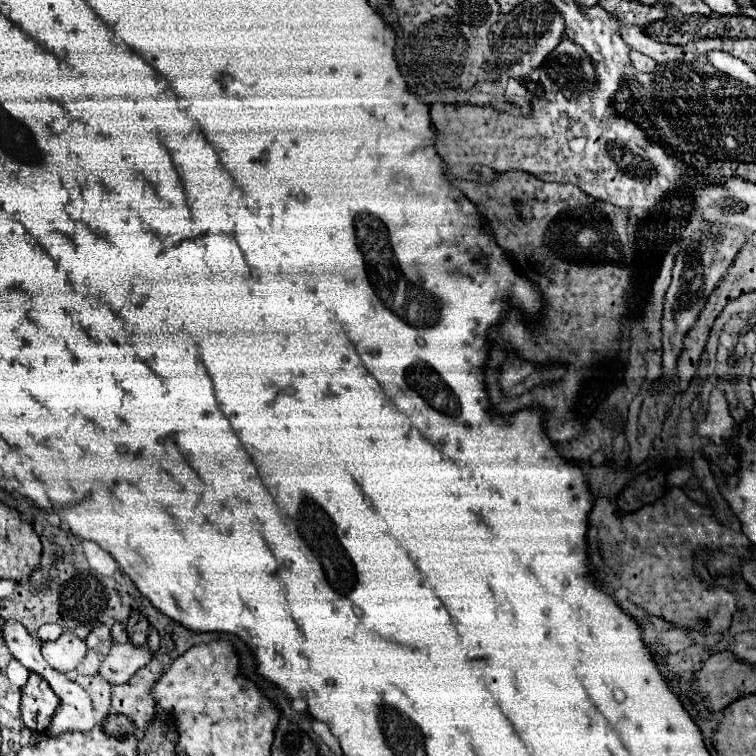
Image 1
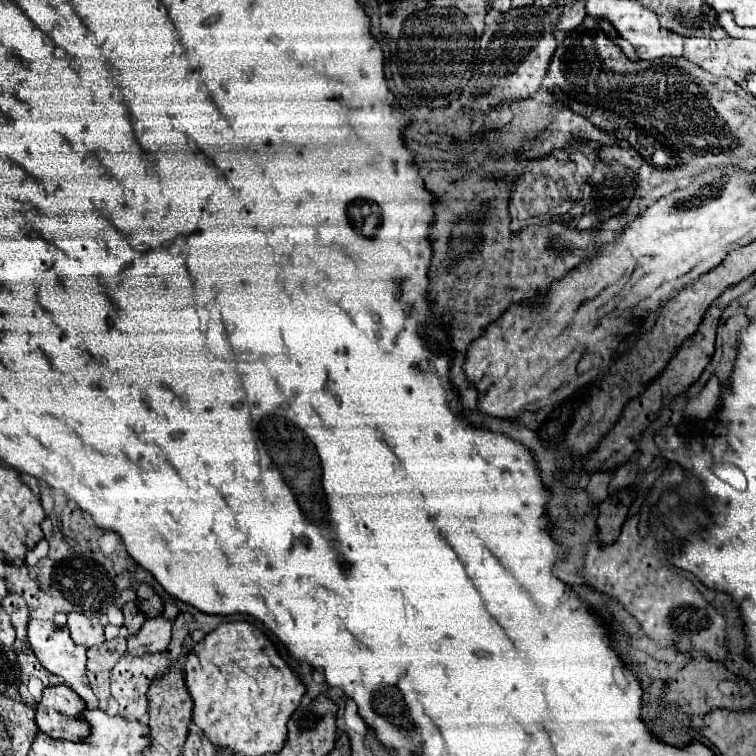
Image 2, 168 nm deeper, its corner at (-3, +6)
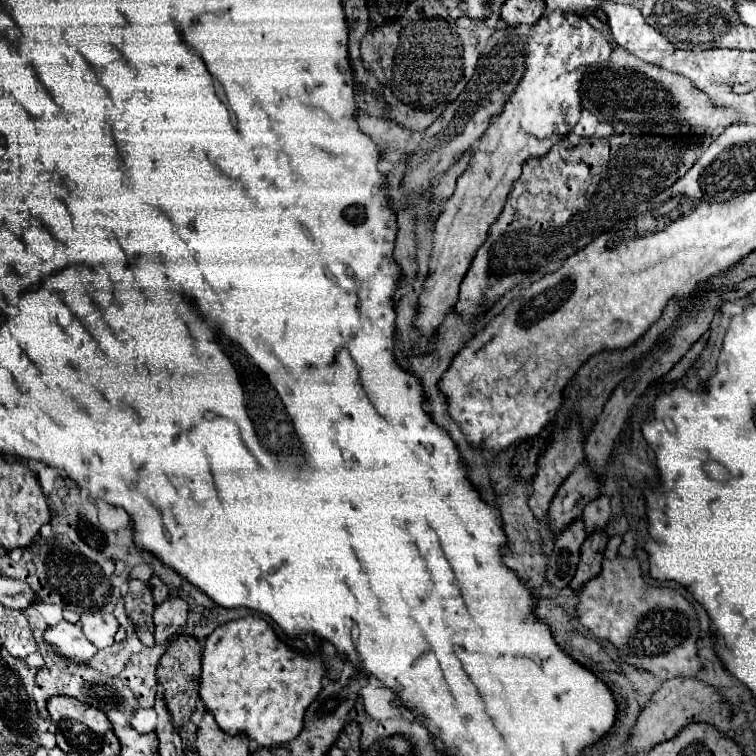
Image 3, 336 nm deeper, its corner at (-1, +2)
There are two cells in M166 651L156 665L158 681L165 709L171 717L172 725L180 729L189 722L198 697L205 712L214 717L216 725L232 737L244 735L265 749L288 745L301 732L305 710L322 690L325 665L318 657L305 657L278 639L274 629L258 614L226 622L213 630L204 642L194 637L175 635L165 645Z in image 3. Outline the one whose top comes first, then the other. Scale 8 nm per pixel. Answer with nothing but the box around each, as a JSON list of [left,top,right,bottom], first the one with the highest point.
[[199,613,325,749],[156,635,202,729]]

